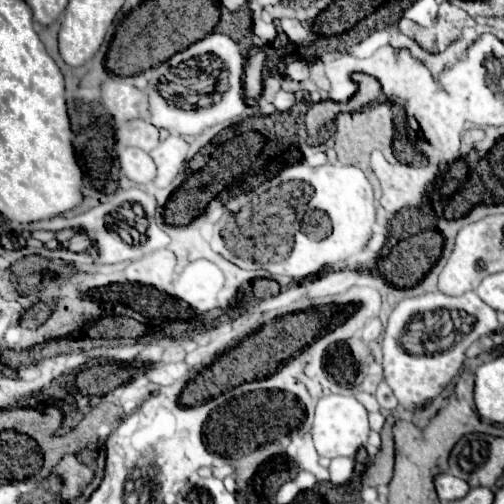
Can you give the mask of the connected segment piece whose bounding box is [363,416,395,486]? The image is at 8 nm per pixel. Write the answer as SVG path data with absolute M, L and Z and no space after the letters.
M389 416L383 430L381 430L381 452L369 462L367 470L363 472L365 486L387 486L393 478L393 462L395 462L395 442L393 442L393 428L395 418Z

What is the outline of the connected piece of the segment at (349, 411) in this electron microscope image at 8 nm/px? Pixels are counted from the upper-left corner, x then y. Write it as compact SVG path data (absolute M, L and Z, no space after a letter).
M325 396L317 404L315 422L313 422L313 442L323 458L347 456L355 458L357 450L367 444L369 438L369 420L365 406L353 396Z

